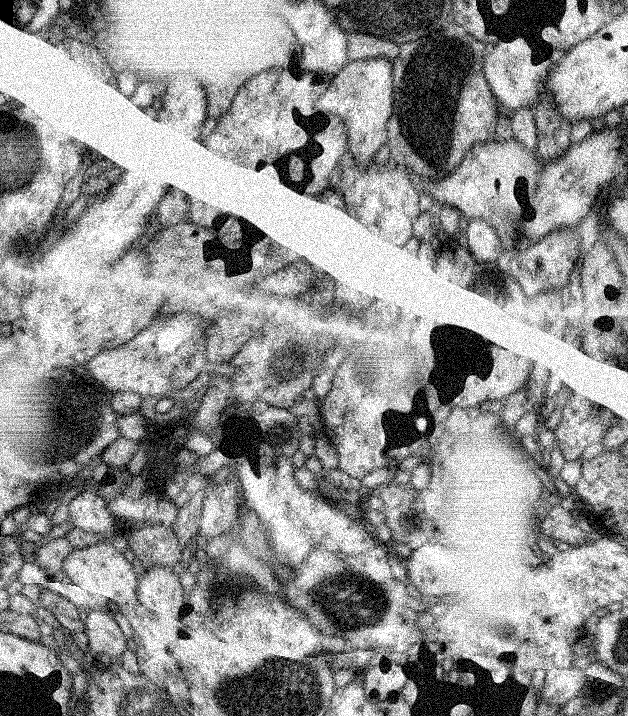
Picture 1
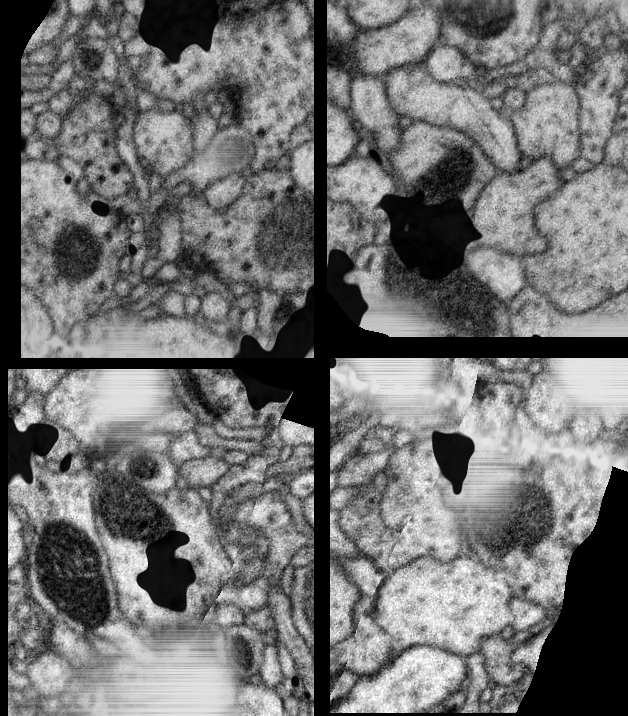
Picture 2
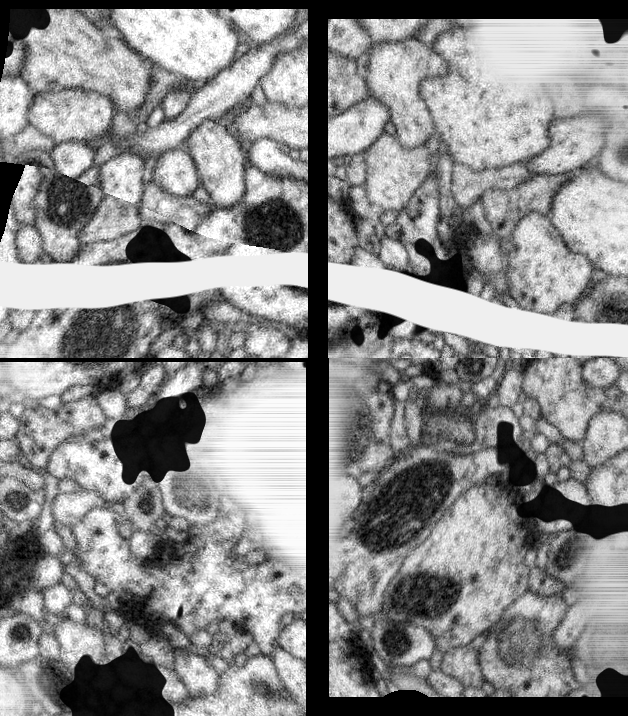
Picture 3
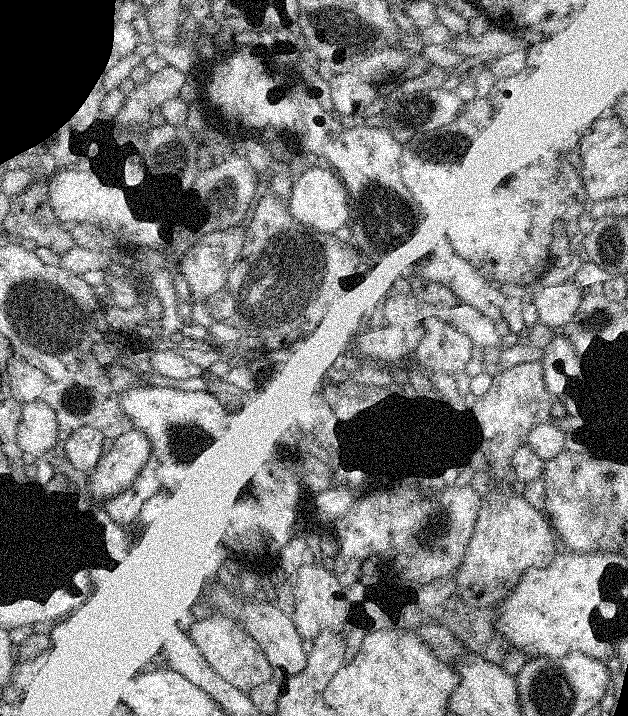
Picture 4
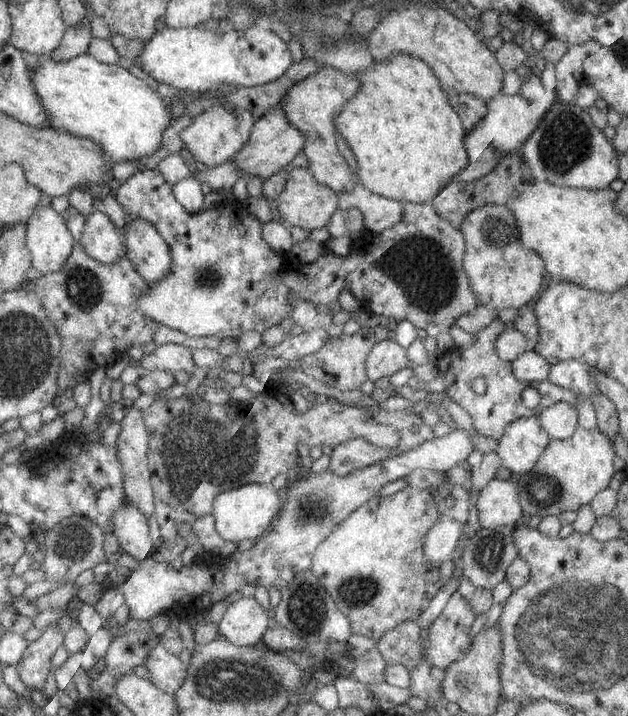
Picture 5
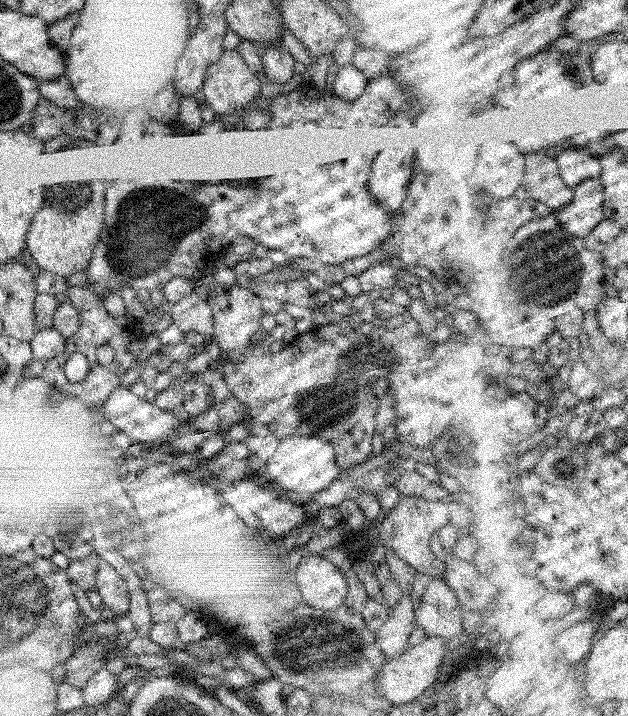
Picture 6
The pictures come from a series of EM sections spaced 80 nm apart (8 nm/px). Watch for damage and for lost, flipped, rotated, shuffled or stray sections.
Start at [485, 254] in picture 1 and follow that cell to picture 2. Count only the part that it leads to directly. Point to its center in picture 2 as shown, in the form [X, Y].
[446, 63]

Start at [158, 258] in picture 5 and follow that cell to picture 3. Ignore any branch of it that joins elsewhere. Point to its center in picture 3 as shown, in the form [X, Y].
[221, 160]

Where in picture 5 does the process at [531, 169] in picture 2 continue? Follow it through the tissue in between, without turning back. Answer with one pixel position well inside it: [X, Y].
[311, 105]

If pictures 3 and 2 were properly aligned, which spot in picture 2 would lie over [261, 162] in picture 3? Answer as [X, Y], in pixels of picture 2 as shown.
[447, 62]

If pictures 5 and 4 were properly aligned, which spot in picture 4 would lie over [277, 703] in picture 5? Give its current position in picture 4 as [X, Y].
[402, 23]

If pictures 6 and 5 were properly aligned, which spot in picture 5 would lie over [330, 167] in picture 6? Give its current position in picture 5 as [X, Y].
[217, 250]

